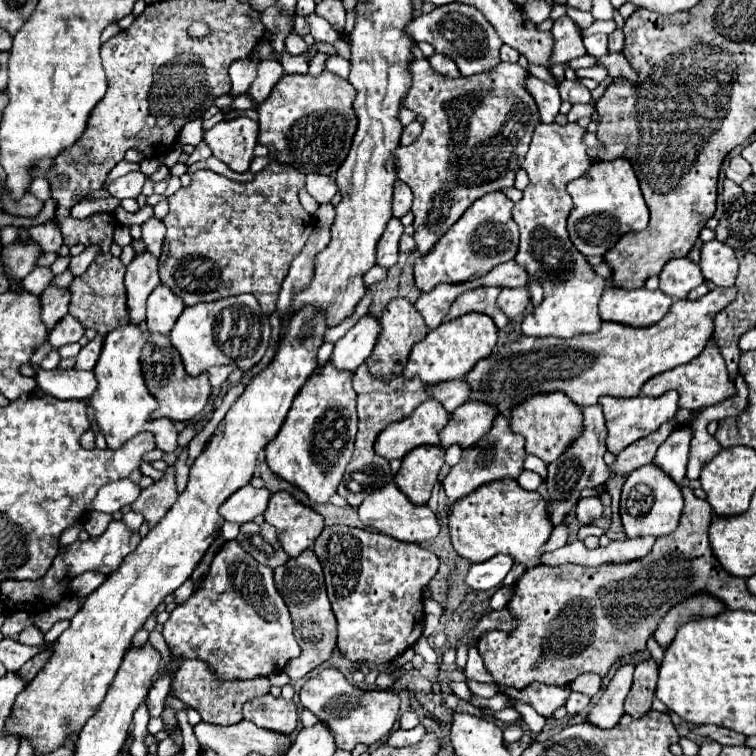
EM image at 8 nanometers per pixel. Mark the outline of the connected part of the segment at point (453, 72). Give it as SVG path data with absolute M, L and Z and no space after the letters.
M433 54L433 56L429 58L429 62L431 62L433 70L437 70L439 74L443 74L443 76L447 76L447 78L459 78L459 76L461 76L461 72L459 72L457 64L455 64L449 56Z

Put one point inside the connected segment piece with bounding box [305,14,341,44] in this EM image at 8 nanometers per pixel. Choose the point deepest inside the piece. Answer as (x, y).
(320, 30)

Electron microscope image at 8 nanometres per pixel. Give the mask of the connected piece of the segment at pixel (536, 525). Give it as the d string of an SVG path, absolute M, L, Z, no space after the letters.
M515 478L483 484L471 496L455 500L447 520L453 548L469 562L485 562L495 554L509 554L517 564L527 568L539 564L539 550L553 530L541 494L523 490Z

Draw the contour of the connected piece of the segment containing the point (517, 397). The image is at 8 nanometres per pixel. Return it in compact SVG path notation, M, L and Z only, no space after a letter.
M715 288L701 300L679 300L655 326L631 328L617 322L603 322L599 332L581 334L575 338L527 338L509 342L495 352L463 380L471 388L467 400L479 400L495 406L499 414L509 414L519 402L549 392L563 392L577 406L585 408L597 404L601 396L633 398L639 396L645 380L667 372L675 366L687 364L701 354L707 340L713 336L713 318L731 300L735 300L737 288Z

